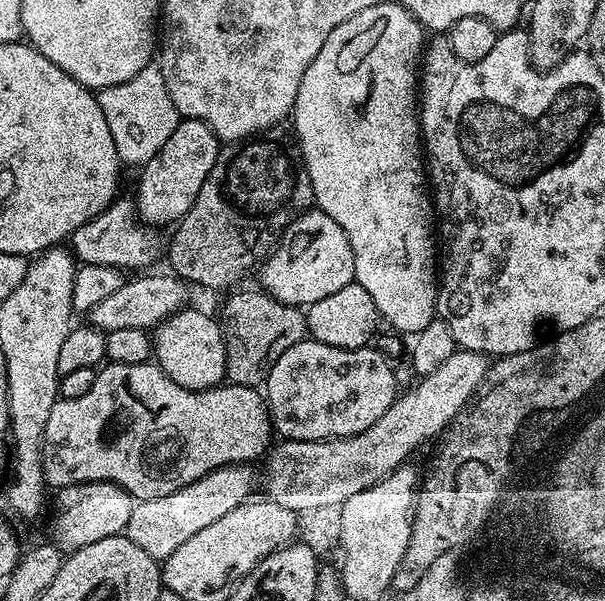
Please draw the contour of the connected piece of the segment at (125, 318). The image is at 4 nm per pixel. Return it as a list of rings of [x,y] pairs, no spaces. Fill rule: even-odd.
[[[141,273],[136,277],[126,278],[125,283],[119,285],[117,292],[108,295],[107,301],[99,301],[95,309],[88,311],[88,322],[98,331],[106,333],[115,329],[155,329],[176,311],[186,310],[188,303],[185,302],[189,299],[190,288],[184,279],[178,279],[172,273],[149,274],[153,273]]]

